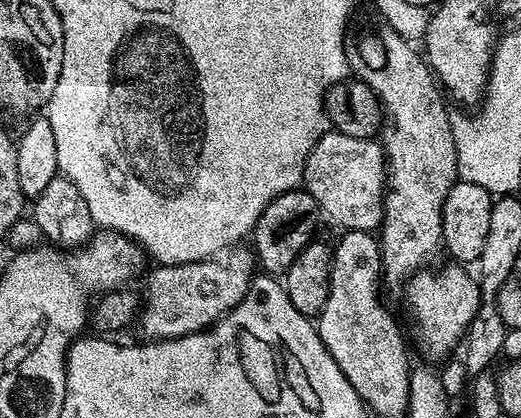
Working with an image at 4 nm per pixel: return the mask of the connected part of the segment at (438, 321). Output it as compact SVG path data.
M450 265L443 267L439 275L430 275L424 269L411 276L405 284L407 290L407 311L411 314L411 323L415 326L415 343L424 355L426 362L435 365L455 346L464 342L470 322L479 311L479 285L474 274L466 266Z

